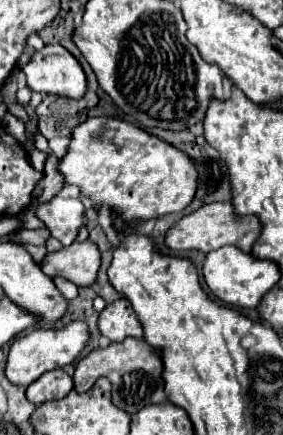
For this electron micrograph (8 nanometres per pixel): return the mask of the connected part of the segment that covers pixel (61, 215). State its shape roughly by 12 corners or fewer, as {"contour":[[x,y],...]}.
{"contour":[[54,197],[38,205],[52,237],[72,245],[84,225],[78,199]]}

